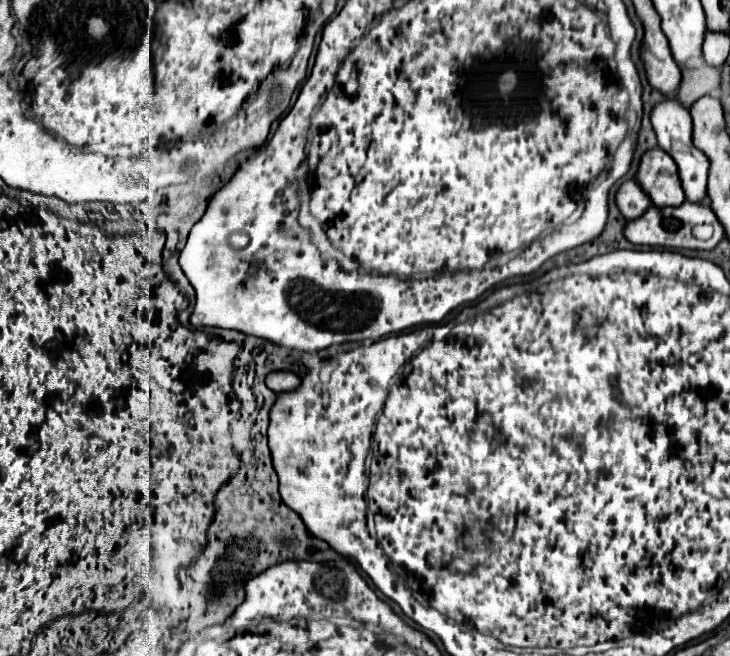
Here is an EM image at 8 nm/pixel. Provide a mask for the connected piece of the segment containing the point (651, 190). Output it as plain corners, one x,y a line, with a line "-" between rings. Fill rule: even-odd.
650,149
642,155
636,171
636,183
658,207
676,207
686,199
678,167
662,149
-
662,171
668,171
668,175
662,175

